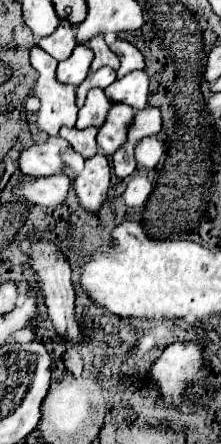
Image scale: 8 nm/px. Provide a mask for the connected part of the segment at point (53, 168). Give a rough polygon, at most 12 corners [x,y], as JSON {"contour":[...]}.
{"contour":[[64,139],[32,145],[20,155],[20,171],[48,177],[64,171]]}

